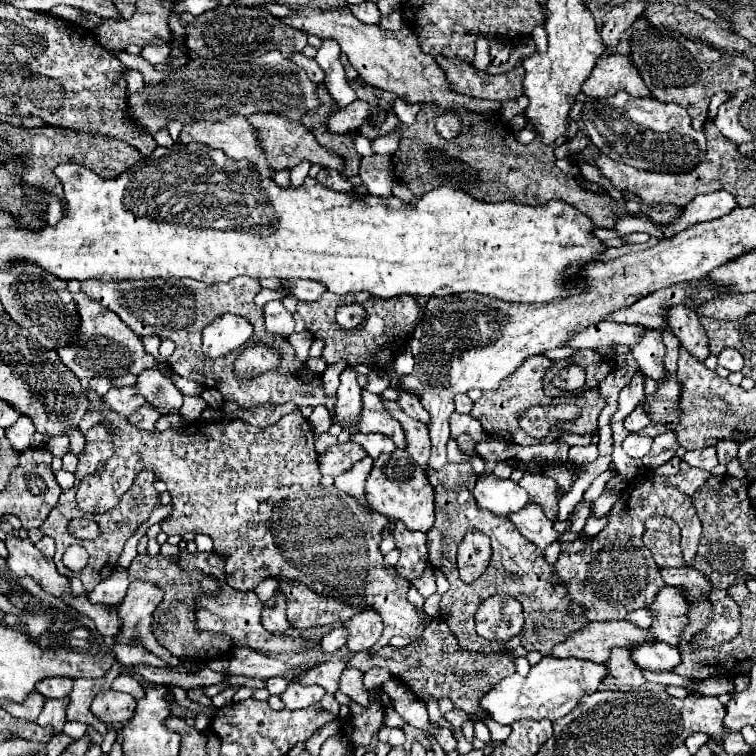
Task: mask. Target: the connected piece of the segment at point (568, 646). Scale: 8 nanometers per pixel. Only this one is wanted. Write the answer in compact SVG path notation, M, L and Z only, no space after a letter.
M627 620L619 622L591 622L585 628L569 634L561 644L551 650L555 658L579 658L595 664L603 664L613 646L627 648L637 640L653 640L649 630L635 628Z

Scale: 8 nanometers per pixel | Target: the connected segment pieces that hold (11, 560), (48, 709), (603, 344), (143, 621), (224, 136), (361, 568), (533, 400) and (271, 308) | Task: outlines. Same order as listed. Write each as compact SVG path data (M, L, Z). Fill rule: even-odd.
M7 538L7 566L11 568L11 572L15 572L17 576L31 576L35 578L45 592L61 598L63 594L71 594L69 588L69 580L65 576L61 576L55 568L53 558L43 556L35 544L31 544L31 540L21 540L21 538Z
M59 698L59 700L45 700L45 706L37 718L37 724L51 724L55 728L55 732L61 732L63 730L63 724L67 722L65 718L65 712L67 712L67 704L69 704L69 698Z
M597 322L593 326L587 326L585 330L573 334L565 346L575 350L587 350L593 348L613 360L613 352L609 350L613 344L625 344L631 346L633 340L639 340L639 336L645 332L645 328L633 328L631 324L615 324L615 322Z
M143 582L131 584L125 600L117 608L121 628L115 634L115 642L127 646L137 642L171 666L171 662L175 662L175 656L171 656L155 640L151 632L151 614L157 608L157 604L159 604L159 588L151 588L151 584L143 584Z
M229 116L227 120L219 120L219 122L193 122L193 124L185 124L181 134L179 134L181 142L201 142L209 148L219 148L223 150L229 158L233 160L251 160L257 164L259 172L263 172L263 176L273 176L273 170L267 168L267 160L263 156L263 150L257 142L255 130L251 128L251 124L247 122L245 116Z
M103 402L101 406L101 414L107 418L105 426L115 426L111 428L111 434L113 434L113 444L115 444L115 454L105 460L101 464L101 468L89 476L89 478L83 478L81 484L79 484L79 490L77 490L77 504L83 512L87 514L97 514L97 512L107 512L111 510L111 484L121 484L121 474L131 474L131 472L141 472L141 470L153 470L157 480L163 480L167 484L167 492L171 494L173 498L173 512L161 522L161 530L165 534L207 534L213 538L213 552L215 554L221 554L221 556L227 556L225 560L225 578L227 578L227 584L235 590L253 590L259 582L263 582L267 576L283 576L287 580L297 580L297 582L303 582L307 584L313 592L321 594L321 596L331 596L331 598L337 598L345 604L351 604L351 606L363 606L363 608L371 608L371 610L377 610L383 618L383 634L379 638L379 642L369 648L371 656L375 656L375 652L379 652L379 648L383 648L393 636L415 636L419 638L423 634L423 622L421 622L421 616L415 612L415 606L407 602L407 588L403 588L403 580L397 570L393 566L385 566L383 562L383 554L379 550L379 542L383 540L383 528L387 526L389 518L383 516L383 514L377 514L375 510L371 508L365 508L357 498L353 498L351 494L345 494L341 490L335 490L335 488L323 488L321 484L321 476L319 476L319 470L315 468L315 460L317 460L317 452L315 452L315 446L313 446L313 440L315 440L315 434L311 430L311 424L307 418L303 418L301 410L295 408L291 414L283 416L277 424L273 426L267 426L267 428L259 428L259 426L251 426L249 422L245 420L231 420L231 422L193 422L191 426L187 428L181 428L181 430L167 430L167 432L139 432L135 428L131 428L129 424L123 424L123 420L119 420L119 414L117 412L111 412L107 408L107 404Z
M529 356L513 374L509 374L501 382L501 386L497 390L483 392L483 396L473 404L471 416L477 418L483 426L483 430L487 434L491 434L493 438L501 438L501 440L507 440L507 442L511 438L511 442L514 442L514 444L525 444L525 439L531 437L525 434L521 428L517 428L517 420L519 420L519 414L525 408L539 404L539 400L547 400L547 396L543 392L541 378L547 372L549 364L551 364L551 360L545 358L545 356Z
M273 300L269 302L265 308L265 326L267 326L267 332L271 334L281 334L281 336L291 336L293 334L293 314L283 306L281 300Z

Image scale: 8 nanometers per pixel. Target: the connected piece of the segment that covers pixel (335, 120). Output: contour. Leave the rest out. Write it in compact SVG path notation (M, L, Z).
M355 100L347 108L337 110L331 116L327 116L325 128L327 128L327 132L333 132L333 134L353 132L369 118L369 114L371 114L369 106L365 102L361 102L361 100Z

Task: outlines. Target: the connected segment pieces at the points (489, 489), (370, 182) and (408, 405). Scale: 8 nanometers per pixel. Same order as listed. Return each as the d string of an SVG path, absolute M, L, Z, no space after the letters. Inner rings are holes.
M495 476L479 478L473 488L473 496L479 508L491 510L503 518L509 518L513 512L519 512L529 504L529 496L519 484Z
M377 154L363 157L359 178L369 194L392 196L392 182L395 175L391 169L391 157Z
M403 392L397 402L399 402L399 406L401 406L411 418L415 418L415 420L419 420L419 422L423 422L423 424L429 424L429 414L425 412L425 408L421 406L421 402L419 402L415 396L409 396L407 392Z

